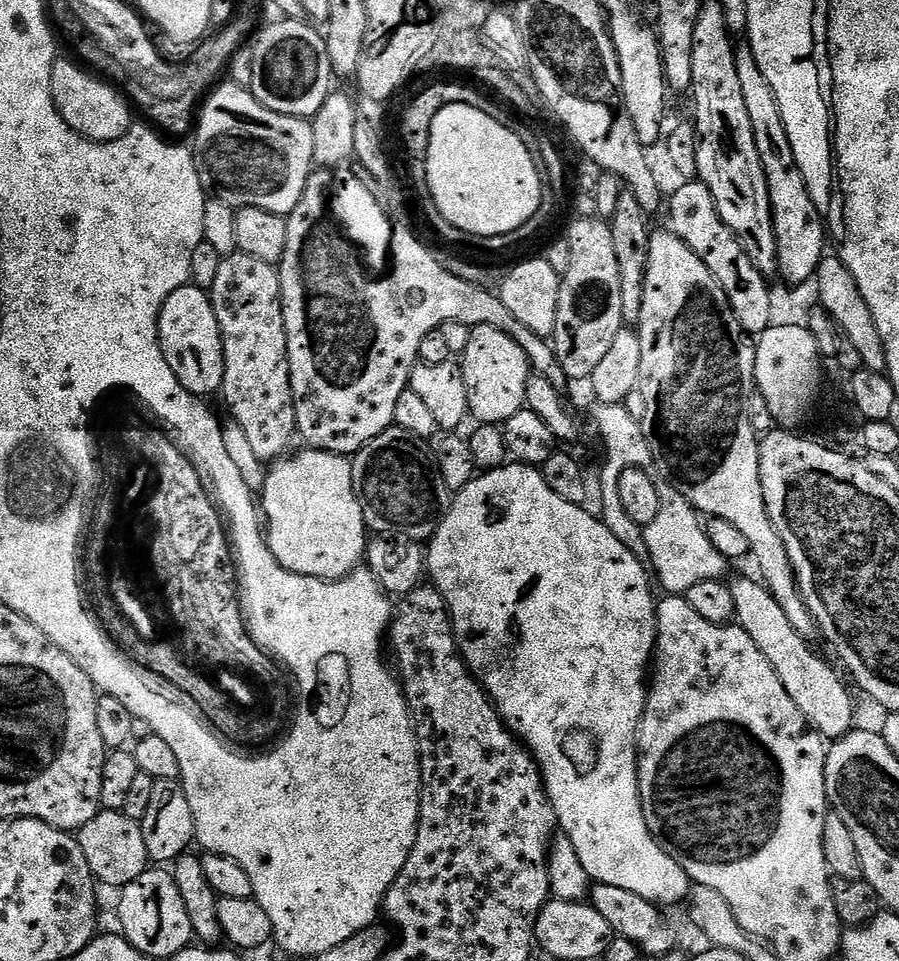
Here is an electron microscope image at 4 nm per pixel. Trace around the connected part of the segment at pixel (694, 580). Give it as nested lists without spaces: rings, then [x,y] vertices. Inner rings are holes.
[[[657,475],[656,485],[658,498],[662,498],[662,510],[658,510],[658,518],[654,518],[654,522],[643,525],[642,532],[644,548],[648,551],[647,563],[658,584],[660,579],[661,586],[665,588],[663,591],[669,596],[684,596],[690,586],[698,586],[698,582],[724,580],[730,561],[714,550],[714,542],[710,542],[701,513],[666,477]]]

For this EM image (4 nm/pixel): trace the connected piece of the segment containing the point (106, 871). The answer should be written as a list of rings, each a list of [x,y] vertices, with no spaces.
[[[102,810],[94,818],[90,818],[90,822],[86,822],[86,826],[75,833],[75,837],[82,846],[82,854],[86,854],[86,862],[93,876],[101,885],[109,884],[115,890],[123,890],[150,867],[146,838],[142,838],[139,823],[130,819],[125,812]]]

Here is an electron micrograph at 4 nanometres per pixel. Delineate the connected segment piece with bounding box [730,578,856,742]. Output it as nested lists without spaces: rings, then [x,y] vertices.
[[[759,579],[731,581],[730,587],[734,594],[735,623],[746,630],[746,634],[750,634],[750,642],[754,642],[754,646],[766,654],[770,666],[774,666],[774,674],[778,674],[782,686],[786,686],[786,694],[794,698],[794,706],[802,710],[809,728],[813,732],[819,732],[828,742],[839,740],[847,732],[853,731],[852,719],[856,716],[856,708],[844,685],[845,677],[840,677],[811,648],[813,645],[804,640],[802,634],[794,630],[794,626],[790,626],[782,606],[778,606],[770,590]]]

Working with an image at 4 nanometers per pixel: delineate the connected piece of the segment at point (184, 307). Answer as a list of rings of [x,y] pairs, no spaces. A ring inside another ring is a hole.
[[[187,283],[183,288],[174,290],[170,298],[160,311],[160,345],[162,354],[166,358],[166,366],[174,370],[174,378],[190,390],[190,394],[201,398],[209,398],[221,391],[224,386],[224,347],[222,346],[222,334],[218,330],[218,318],[214,318],[214,306],[212,297],[209,293],[204,292],[201,288],[196,288],[192,283]]]

